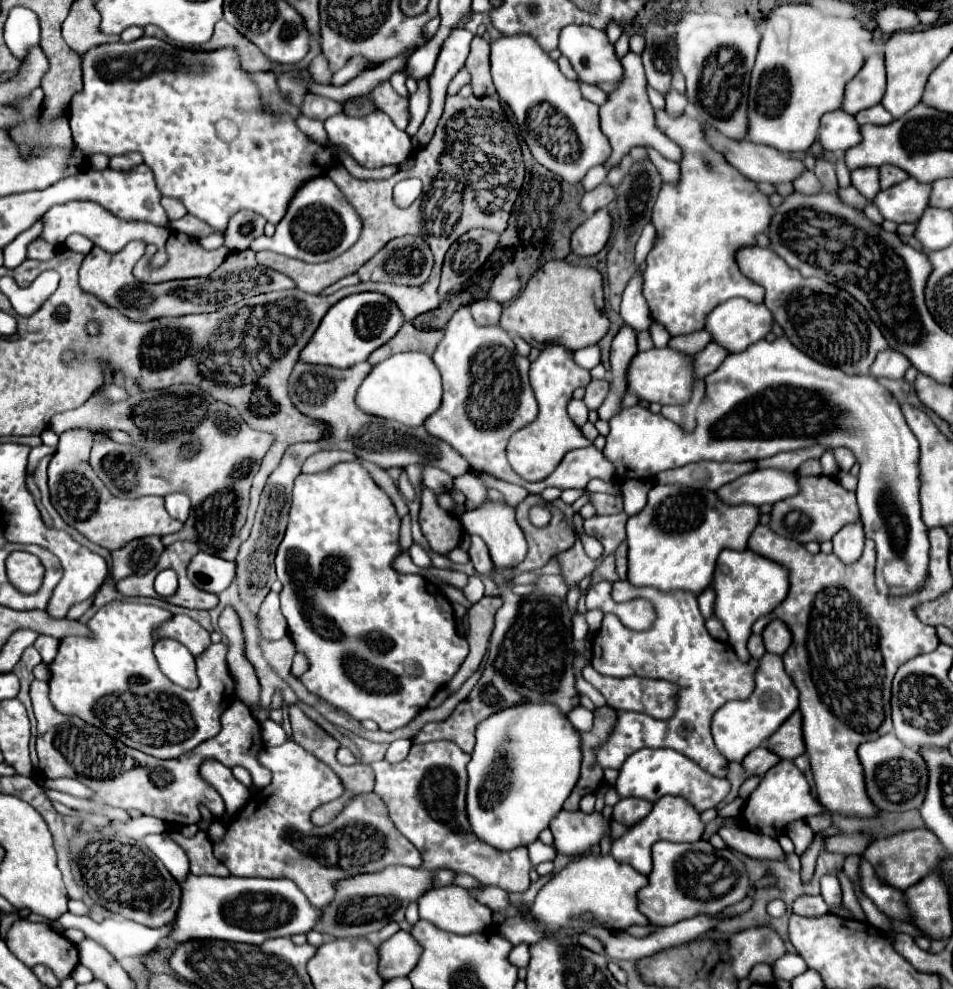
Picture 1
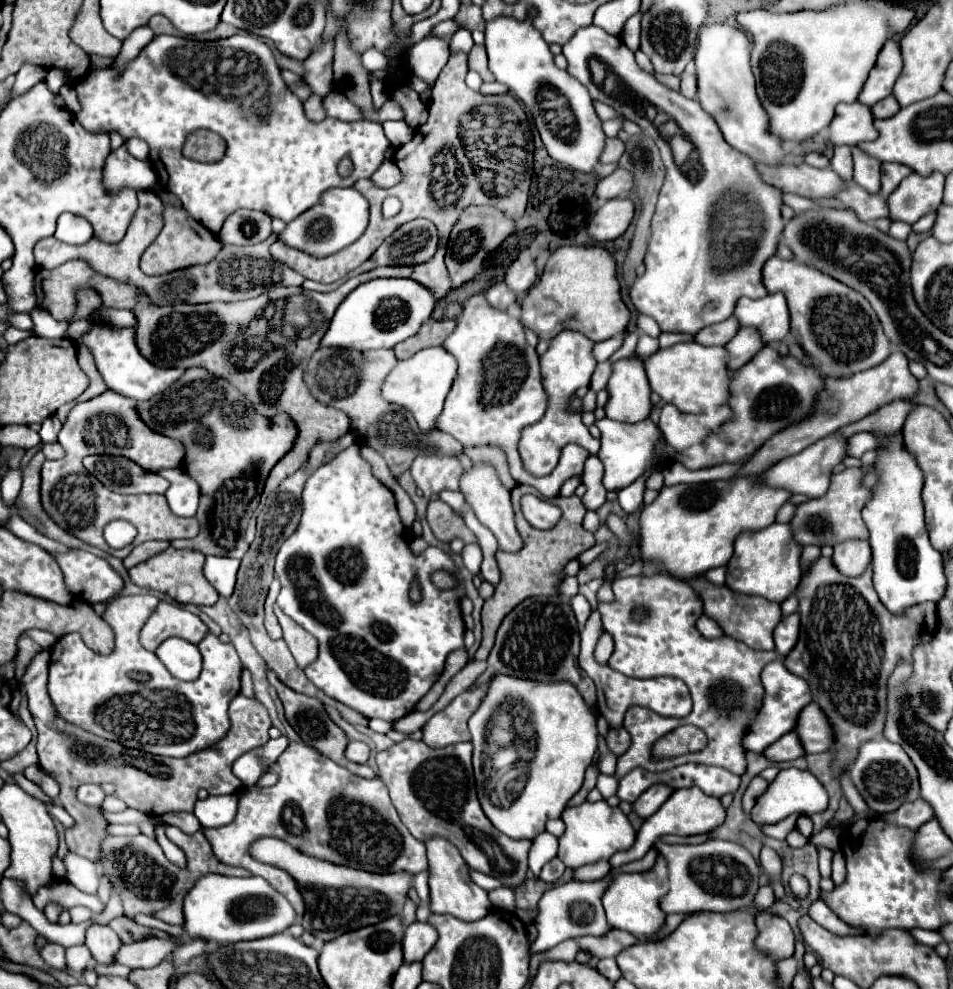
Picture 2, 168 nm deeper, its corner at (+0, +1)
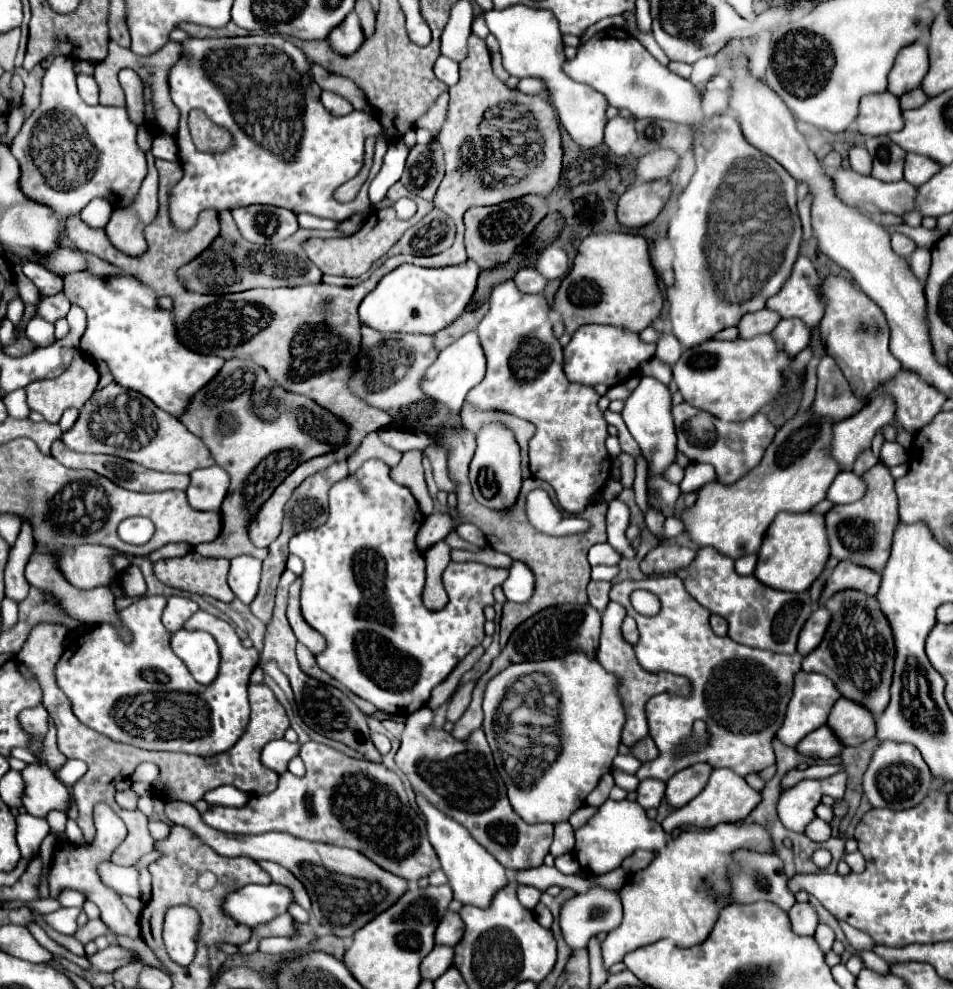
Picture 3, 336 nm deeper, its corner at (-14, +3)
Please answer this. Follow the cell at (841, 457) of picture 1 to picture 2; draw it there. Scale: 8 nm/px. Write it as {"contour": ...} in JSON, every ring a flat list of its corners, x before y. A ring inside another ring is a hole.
{"contour":[[868,432,854,434,854,436,848,438,848,456,860,458,864,452,874,450,874,448,878,448,878,440,872,434,868,434]]}

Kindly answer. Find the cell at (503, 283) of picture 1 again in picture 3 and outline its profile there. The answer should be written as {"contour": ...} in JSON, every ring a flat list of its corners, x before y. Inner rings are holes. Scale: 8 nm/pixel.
{"contour":[[558,244,548,246,536,260,536,268,548,280,564,278,568,274,568,254]]}

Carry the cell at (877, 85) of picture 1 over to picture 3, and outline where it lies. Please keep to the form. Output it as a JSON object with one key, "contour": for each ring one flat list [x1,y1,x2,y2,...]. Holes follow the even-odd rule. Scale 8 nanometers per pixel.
{"contour":[[914,42,902,48,888,76,888,92,900,96,906,94,908,90,918,88,926,72,928,72,928,46,924,42]]}

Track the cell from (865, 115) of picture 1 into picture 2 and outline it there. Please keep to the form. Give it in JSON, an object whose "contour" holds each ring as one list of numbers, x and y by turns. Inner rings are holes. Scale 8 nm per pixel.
{"contour":[[888,96,888,98,880,100,878,104,874,104,870,110,872,110,872,116,874,116,874,118,890,118,890,116,894,116,900,108,898,108,898,102,894,100,894,96]]}

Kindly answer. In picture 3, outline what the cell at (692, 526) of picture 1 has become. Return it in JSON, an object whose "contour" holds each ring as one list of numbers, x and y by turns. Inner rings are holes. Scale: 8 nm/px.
{"contour":[[806,408,798,412,794,418,790,418,776,434,774,442,768,446,762,462,748,472,740,482,724,486,720,482,708,482,698,490,698,500,692,508,684,510,682,522,686,524,686,532,692,536,694,542,714,546,718,552,730,556,730,558,742,558,746,554,754,554,760,550,764,534,778,512,808,512,818,502,826,498,826,492,840,472,838,462,830,456,830,444,832,444,832,426,834,422,830,418,818,416,812,408]]}

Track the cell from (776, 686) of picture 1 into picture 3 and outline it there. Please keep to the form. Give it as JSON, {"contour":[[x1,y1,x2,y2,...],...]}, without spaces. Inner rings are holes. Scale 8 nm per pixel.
{"contour":[[800,670,794,678,794,696,790,700,784,726,778,730,778,740,782,740,786,746,796,746,806,734,810,734,812,730,816,730,828,722,830,708,834,706,834,702,840,696,842,694,836,690,834,682,830,682,824,674,808,674,808,672]]}

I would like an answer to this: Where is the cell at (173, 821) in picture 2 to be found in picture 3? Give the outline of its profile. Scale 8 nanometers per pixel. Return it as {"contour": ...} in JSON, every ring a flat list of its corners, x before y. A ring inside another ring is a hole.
{"contour":[[178,800,166,802,166,818,176,826,184,826,192,830,206,846,210,846,220,856,226,856,226,858,248,856,252,860,270,860,288,868,310,894,310,900,312,900,310,916,340,938,352,936,374,916,388,910,388,906,392,906,408,888,408,882,404,878,398,878,382,870,372,860,364,858,360,852,352,848,300,840,284,832,266,832,256,836,224,834,220,830,206,826,200,820,200,812,194,806,188,806,188,802,178,802]]}

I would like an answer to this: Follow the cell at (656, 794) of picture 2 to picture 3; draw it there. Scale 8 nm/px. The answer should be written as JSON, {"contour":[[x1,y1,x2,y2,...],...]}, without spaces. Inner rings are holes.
{"contour":[[698,762,696,766,680,770,666,784,666,800,676,808,688,804,692,798,696,798,704,790,712,770,714,768,708,766,706,762,704,764]]}

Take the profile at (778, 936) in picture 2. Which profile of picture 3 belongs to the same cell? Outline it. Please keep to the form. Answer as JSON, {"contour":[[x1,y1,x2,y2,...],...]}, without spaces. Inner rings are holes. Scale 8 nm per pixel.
{"contour":[[810,902,794,904,788,910,788,916,790,916,790,922,792,922,792,930,796,934,802,934,802,936,814,934,816,926,818,926,818,914,816,914,816,908]]}

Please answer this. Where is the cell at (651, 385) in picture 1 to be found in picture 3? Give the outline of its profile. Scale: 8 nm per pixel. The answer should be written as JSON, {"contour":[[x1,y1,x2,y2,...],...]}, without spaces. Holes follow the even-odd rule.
{"contour":[[772,334,750,340,710,340,696,348,684,350,674,372,674,382,688,404,710,412,724,422,744,422,766,410,784,388,784,370,790,358,778,350]]}

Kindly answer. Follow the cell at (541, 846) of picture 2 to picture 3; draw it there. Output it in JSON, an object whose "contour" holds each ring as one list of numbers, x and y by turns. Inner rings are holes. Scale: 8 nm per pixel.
{"contour":[[568,822,556,824,556,828,554,828,554,842,552,842,550,852,554,856,562,856,566,852,572,852,572,846,574,846,574,828]]}

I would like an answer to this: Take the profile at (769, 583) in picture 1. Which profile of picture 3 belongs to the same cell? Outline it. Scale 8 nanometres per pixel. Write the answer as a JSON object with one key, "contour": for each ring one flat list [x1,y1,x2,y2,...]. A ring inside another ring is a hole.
{"contour":[[780,512,766,532,758,552,754,576,766,586,786,592,806,592,822,574,830,556,828,536,824,530,824,514,818,512]]}

